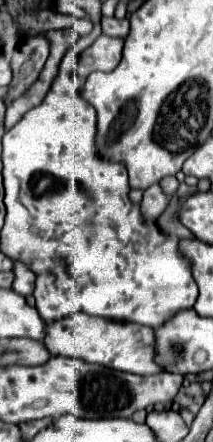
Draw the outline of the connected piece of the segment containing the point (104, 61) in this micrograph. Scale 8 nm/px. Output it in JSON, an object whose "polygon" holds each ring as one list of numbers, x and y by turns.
{"polygon":[[100,34,96,42,80,54,76,72,82,76,88,76,90,72,96,72,96,70,110,72,112,68,118,66,122,48,124,48,122,38,110,38,106,34]]}

